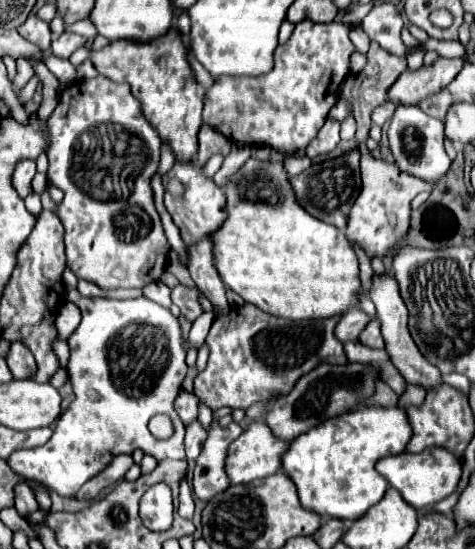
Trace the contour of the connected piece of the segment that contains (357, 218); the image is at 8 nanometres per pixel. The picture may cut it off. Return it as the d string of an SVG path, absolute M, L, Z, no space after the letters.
M366 142L359 145L361 150L361 180L363 188L359 198L355 200L351 214L349 214L349 224L347 224L347 238L355 240L361 244L361 248L373 258L379 256L383 258L389 248L393 248L399 240L405 238L409 230L409 216L411 216L411 200L419 192L431 192L433 182L421 180L417 176L401 172L395 164L389 164L385 160L373 158L371 152L366 147Z

